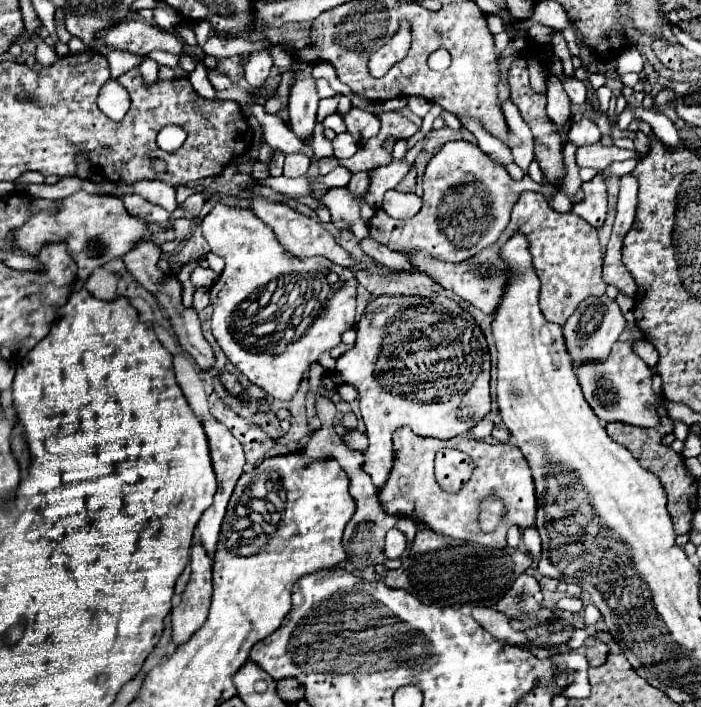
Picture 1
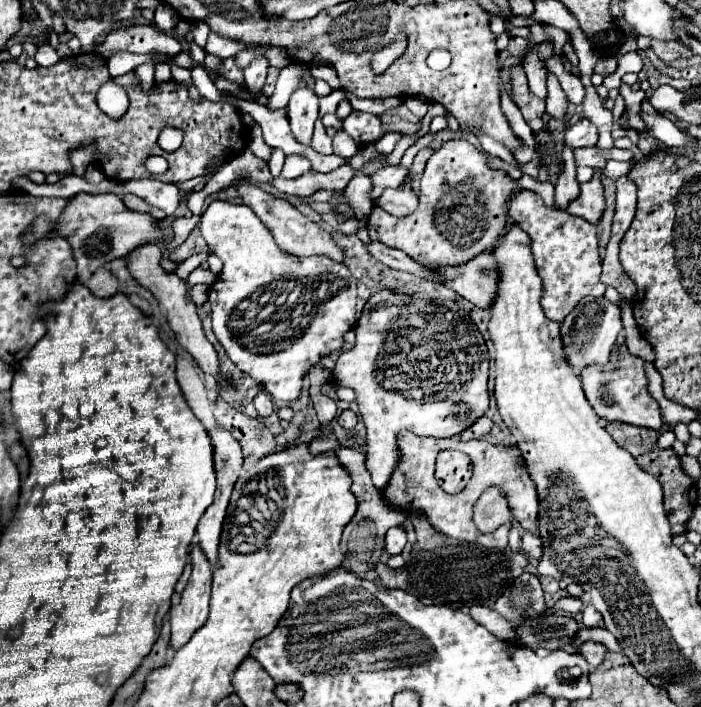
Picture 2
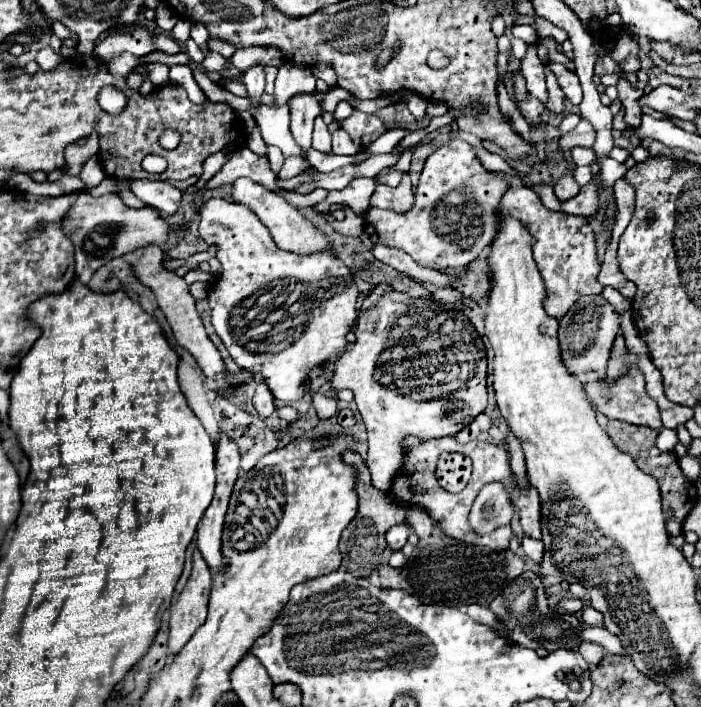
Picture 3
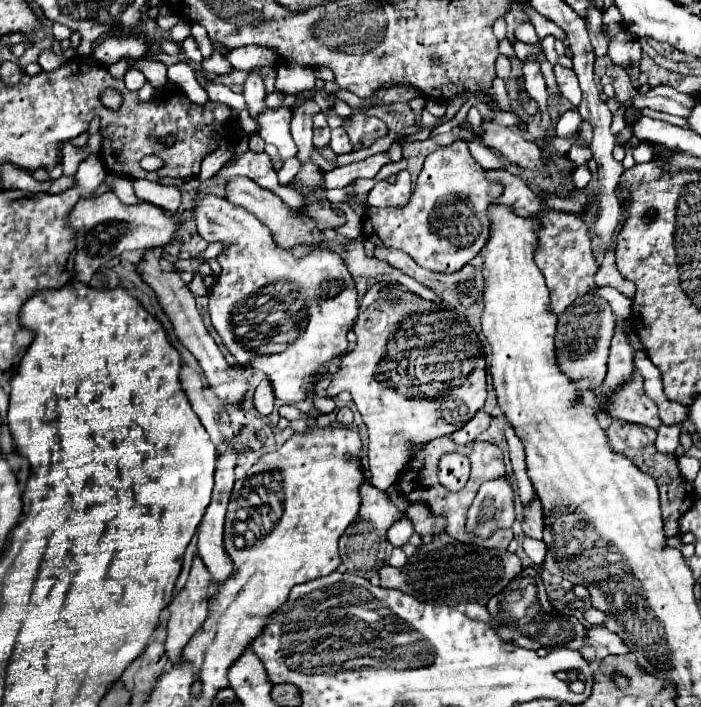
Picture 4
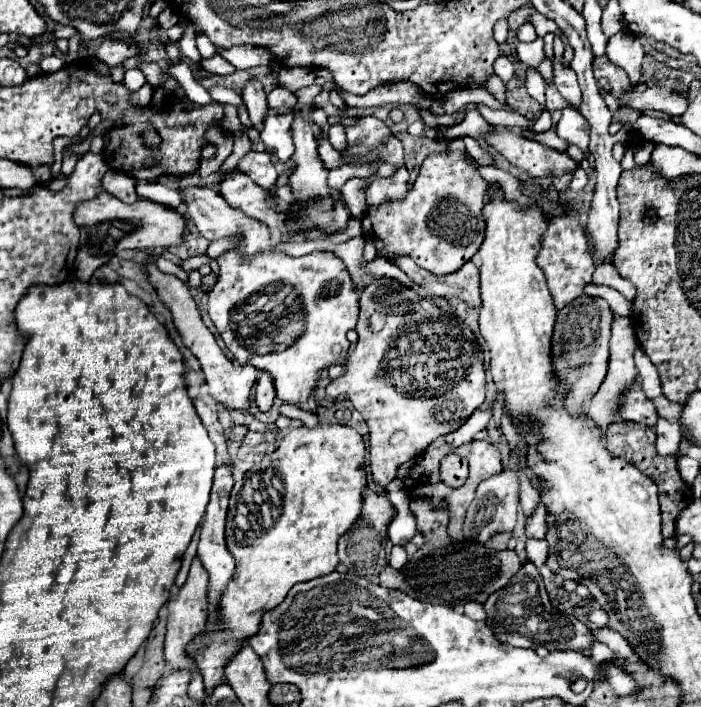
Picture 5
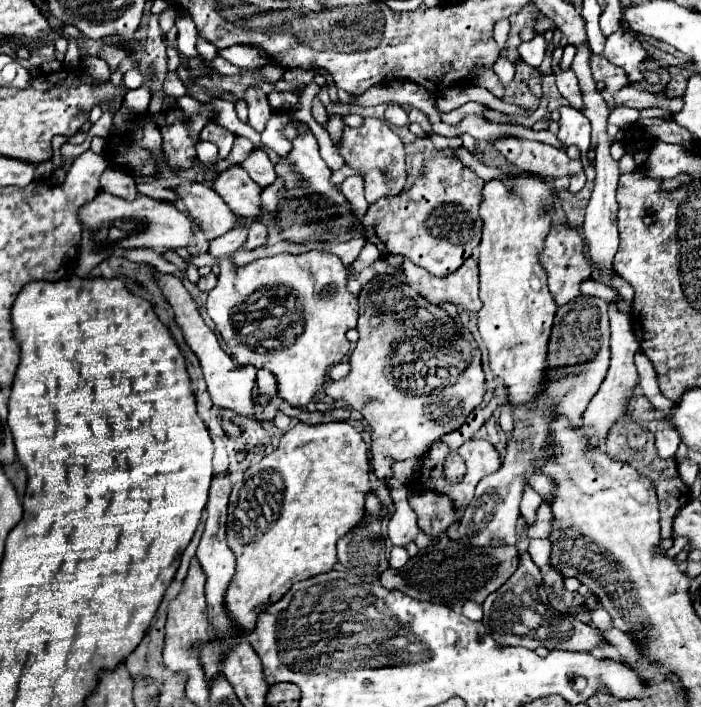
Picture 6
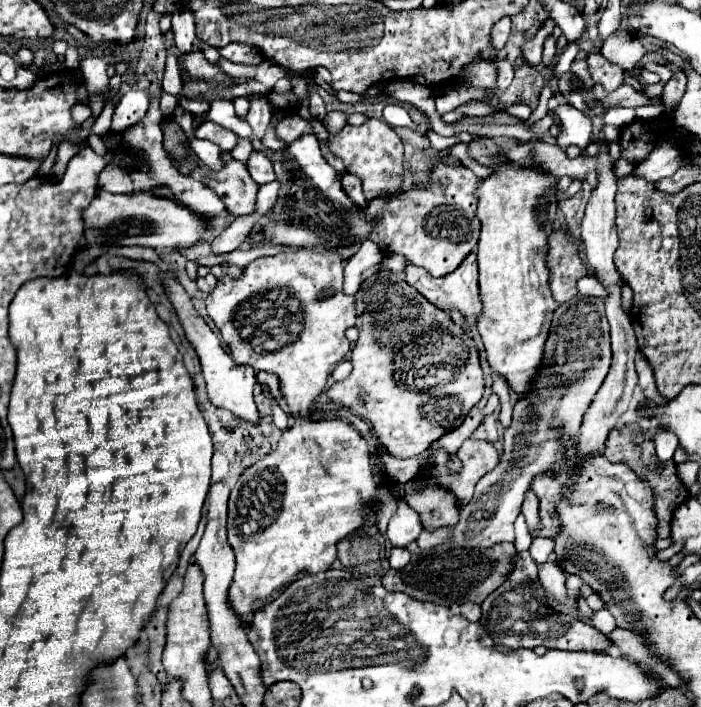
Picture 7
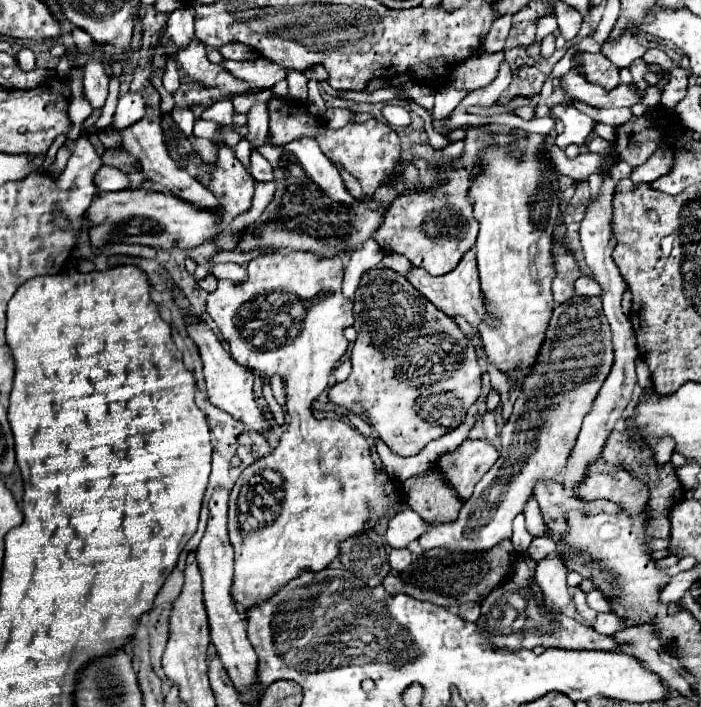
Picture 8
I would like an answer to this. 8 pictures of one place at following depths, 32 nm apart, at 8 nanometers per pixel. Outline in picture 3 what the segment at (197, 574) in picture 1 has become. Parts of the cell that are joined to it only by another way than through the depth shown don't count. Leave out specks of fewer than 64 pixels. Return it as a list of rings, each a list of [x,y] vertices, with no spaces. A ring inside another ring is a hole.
[[[194,552],[192,574],[180,592],[178,600],[170,606],[170,632],[168,632],[168,650],[176,656],[192,634],[204,624],[208,612],[208,598],[212,588],[212,574],[208,564],[200,558],[200,552]]]

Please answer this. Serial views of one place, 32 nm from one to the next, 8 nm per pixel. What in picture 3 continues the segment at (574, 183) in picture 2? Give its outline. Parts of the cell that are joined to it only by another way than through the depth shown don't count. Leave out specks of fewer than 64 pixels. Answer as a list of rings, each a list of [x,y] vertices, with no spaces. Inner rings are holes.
[[[564,152],[564,158],[566,158],[566,162],[568,162],[568,172],[558,180],[558,184],[556,184],[556,188],[554,188],[554,192],[556,192],[556,196],[560,198],[560,200],[568,200],[568,198],[572,198],[572,196],[576,196],[578,192],[580,192],[580,186],[576,184],[576,180],[572,178],[572,172],[574,172],[574,162],[572,162],[572,158],[570,158],[570,152]]]

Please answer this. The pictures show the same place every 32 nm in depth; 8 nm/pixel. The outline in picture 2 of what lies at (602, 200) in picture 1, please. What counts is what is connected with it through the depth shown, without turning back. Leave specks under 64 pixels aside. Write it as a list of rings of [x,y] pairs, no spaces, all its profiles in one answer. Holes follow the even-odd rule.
[[[594,169],[594,171],[592,180],[582,186],[580,196],[574,198],[566,206],[566,212],[582,216],[584,220],[588,220],[592,224],[598,222],[598,218],[602,216],[602,210],[604,210],[604,190],[602,190],[602,182],[600,182],[602,170]]]

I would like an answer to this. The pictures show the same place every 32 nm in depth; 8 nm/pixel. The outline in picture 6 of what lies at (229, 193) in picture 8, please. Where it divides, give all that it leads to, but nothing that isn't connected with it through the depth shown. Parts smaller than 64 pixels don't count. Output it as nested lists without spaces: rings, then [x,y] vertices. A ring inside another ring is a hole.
[[[232,164],[230,168],[218,172],[206,182],[220,194],[234,214],[240,216],[262,216],[260,212],[260,192],[262,188],[248,176],[242,164]]]

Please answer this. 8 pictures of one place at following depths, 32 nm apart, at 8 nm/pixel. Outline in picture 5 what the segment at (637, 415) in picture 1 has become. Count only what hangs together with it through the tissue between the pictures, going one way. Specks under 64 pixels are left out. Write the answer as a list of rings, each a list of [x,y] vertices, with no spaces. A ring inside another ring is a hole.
[[[636,382],[624,396],[622,400],[622,418],[624,420],[632,420],[632,422],[640,422],[646,426],[656,424],[658,414],[654,404],[644,396],[640,382]]]

